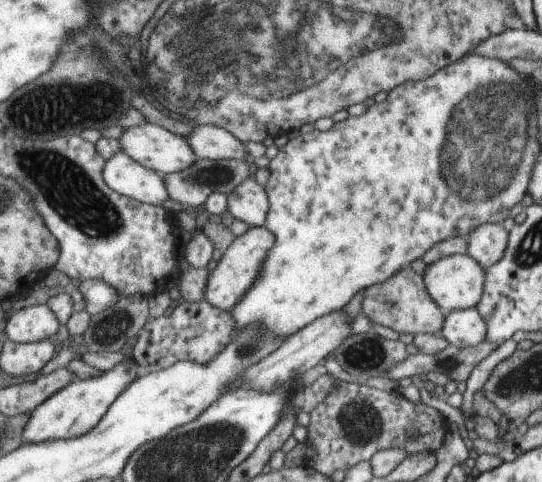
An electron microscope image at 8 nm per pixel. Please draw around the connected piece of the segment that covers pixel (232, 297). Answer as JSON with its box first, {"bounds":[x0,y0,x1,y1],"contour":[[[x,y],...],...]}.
{"bounds":[205,226,275,311],"contour":[[[264,226],[248,227],[243,235],[234,236],[229,247],[222,252],[222,256],[212,271],[207,275],[205,285],[205,301],[211,307],[228,311],[241,302],[243,295],[258,282],[266,263],[267,254],[275,242],[274,233]]]}

